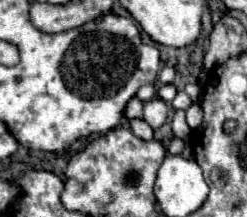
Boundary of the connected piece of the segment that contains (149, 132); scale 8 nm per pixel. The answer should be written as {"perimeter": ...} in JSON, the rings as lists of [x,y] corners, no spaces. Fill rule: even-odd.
{"perimeter":[[[130,120],[130,128],[142,140],[152,140],[154,138],[154,130],[144,120]]]}

